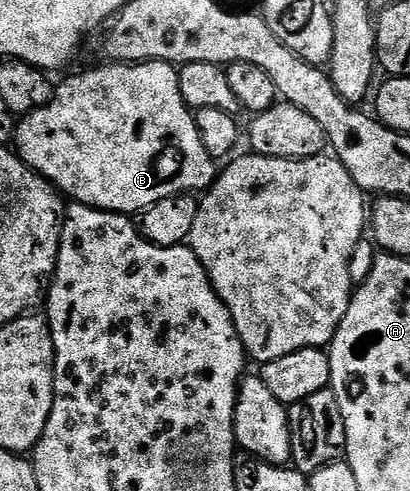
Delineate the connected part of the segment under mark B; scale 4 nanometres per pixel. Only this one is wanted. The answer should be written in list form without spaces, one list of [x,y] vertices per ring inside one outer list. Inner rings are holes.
[[[115,63],[105,64],[107,67],[94,67],[91,71],[82,71],[71,79],[59,82],[54,88],[52,101],[32,113],[21,116],[16,127],[17,154],[47,183],[53,185],[67,200],[83,203],[86,207],[93,207],[95,211],[113,211],[127,217],[137,216],[139,213],[154,207],[160,201],[171,199],[177,195],[191,193],[205,193],[214,186],[219,174],[219,164],[204,149],[204,141],[200,141],[200,129],[195,112],[187,107],[184,97],[180,93],[178,80],[179,68],[172,63]]]

